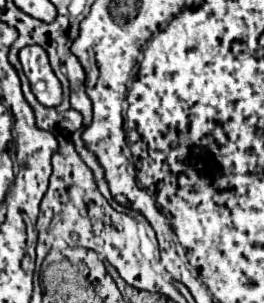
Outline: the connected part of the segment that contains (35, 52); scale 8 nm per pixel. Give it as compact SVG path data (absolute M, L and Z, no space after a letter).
M26 46L20 50L20 62L30 80L34 96L44 106L58 106L62 102L62 86L50 68L46 50L42 46Z

